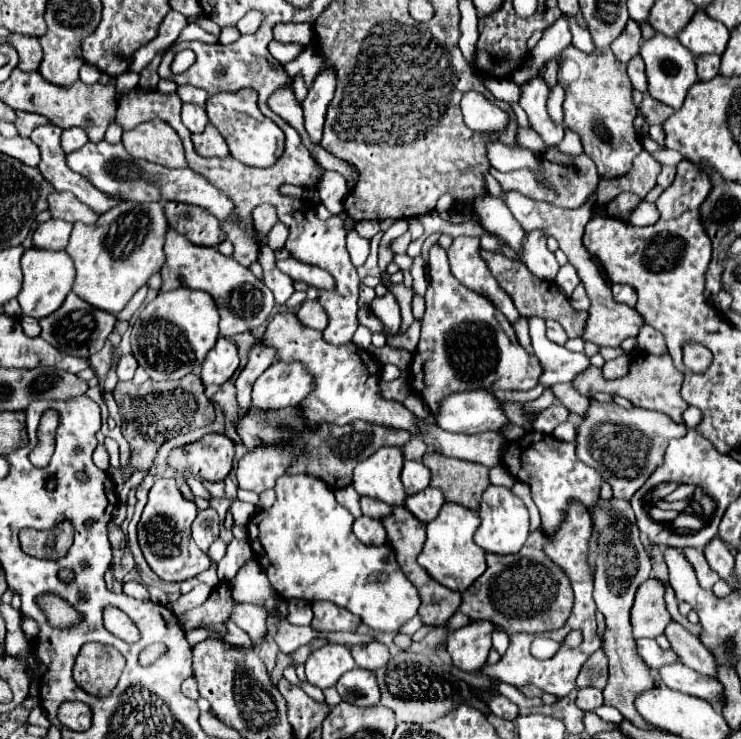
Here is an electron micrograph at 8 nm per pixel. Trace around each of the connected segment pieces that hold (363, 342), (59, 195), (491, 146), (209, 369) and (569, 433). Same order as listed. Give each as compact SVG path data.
M359 325L356 332L354 333L352 342L362 348L367 350L371 346L372 332L362 325Z
M52 192L48 196L48 202L50 202L50 212L52 212L52 218L60 218L60 220L66 220L66 222L84 222L84 224L94 224L98 220L98 214L82 204L76 196L68 194L68 192Z
M488 142L486 144L486 156L492 164L492 168L502 172L512 172L518 168L534 168L538 166L538 156L532 150L520 148L520 146L506 146L502 142Z
M218 338L216 346L212 348L212 352L208 352L202 368L200 368L200 378L204 382L204 386L208 384L224 384L226 380L230 380L230 376L236 372L238 368L238 350L232 344L232 340L228 338Z
M572 412L569 413L567 422L558 425L552 435L565 442L572 442L576 445L576 428L582 422L583 418Z

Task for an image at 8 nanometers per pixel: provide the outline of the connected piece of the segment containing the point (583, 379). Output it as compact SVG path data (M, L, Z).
M638 354L634 356L632 364L630 364L630 372L618 380L604 380L600 368L590 366L586 372L582 372L572 384L576 386L576 390L584 396L590 396L590 392L608 392L608 394L618 394L624 396L626 400L630 400L634 406L638 408L646 408L646 410L656 410L656 412L664 412L666 416L670 416L674 422L684 424L682 420L682 412L688 408L688 404L682 400L680 396L680 386L684 382L682 378L684 374L678 372L672 364L672 358L666 354Z

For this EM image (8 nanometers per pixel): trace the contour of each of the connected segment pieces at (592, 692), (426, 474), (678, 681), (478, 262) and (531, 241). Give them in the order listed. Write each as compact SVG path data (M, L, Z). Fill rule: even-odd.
M592 686L580 688L580 690L578 690L576 704L578 704L578 708L582 708L582 710L592 710L592 708L602 706L602 690L592 688Z
M406 460L402 470L402 482L406 486L406 492L412 496L430 484L430 470L420 460Z
M666 664L658 670L660 682L666 684L672 690L698 696L702 700L708 700L712 704L724 704L724 688L714 678L702 676L698 672L692 672L684 664Z
M458 236L448 248L448 260L452 266L452 274L470 290L484 294L506 318L510 324L520 320L522 316L516 312L512 298L500 288L492 272L488 270L486 260L480 256L480 238L478 236Z
M530 232L524 240L524 254L520 254L520 260L534 270L534 274L542 280L554 280L560 264L554 258L554 254L546 248L546 236L540 232Z

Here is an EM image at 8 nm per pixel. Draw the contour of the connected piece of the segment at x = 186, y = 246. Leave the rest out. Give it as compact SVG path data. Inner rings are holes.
M172 228L166 234L166 264L162 268L162 292L174 288L196 288L208 292L220 310L220 334L234 336L240 332L250 332L264 324L274 308L274 296L264 280L256 278L246 266L238 264L234 258L228 258L218 252L218 248L196 246L184 236L178 236Z

